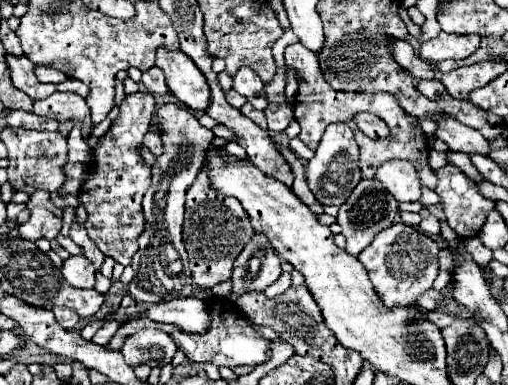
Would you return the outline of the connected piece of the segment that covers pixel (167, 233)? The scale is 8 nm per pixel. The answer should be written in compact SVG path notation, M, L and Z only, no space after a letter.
M165 103L157 109L157 125L163 131L163 153L151 167L153 183L143 197L145 213L145 231L139 237L139 251L133 255L135 277L129 285L129 293L137 303L155 305L173 299L183 299L193 293L191 271L187 263L187 251L181 241L183 225L183 203L189 185L195 181L197 171L203 165L203 159L211 147L213 131L203 127L197 117L175 103Z

